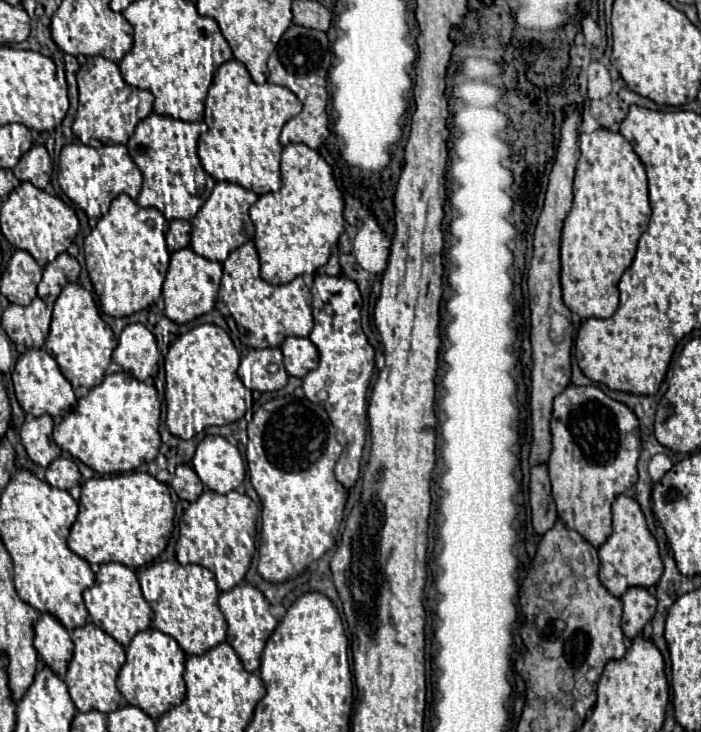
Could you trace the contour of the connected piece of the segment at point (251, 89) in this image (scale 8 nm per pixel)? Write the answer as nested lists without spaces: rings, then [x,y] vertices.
[[[230,60],[222,64],[218,72],[214,74],[212,86],[206,96],[204,122],[208,124],[208,132],[204,132],[198,140],[198,156],[204,170],[218,182],[238,184],[246,190],[252,190],[258,196],[266,192],[278,192],[280,190],[280,154],[282,154],[282,144],[278,140],[280,130],[284,122],[298,116],[300,110],[302,110],[302,102],[288,88],[268,84],[268,82],[264,86],[254,84],[248,70],[238,60]]]

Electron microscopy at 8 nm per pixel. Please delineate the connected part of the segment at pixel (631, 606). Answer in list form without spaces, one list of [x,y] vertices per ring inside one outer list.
[[[630,588],[624,596],[624,614],[622,614],[622,630],[628,640],[642,634],[644,626],[656,614],[656,598],[646,588]]]

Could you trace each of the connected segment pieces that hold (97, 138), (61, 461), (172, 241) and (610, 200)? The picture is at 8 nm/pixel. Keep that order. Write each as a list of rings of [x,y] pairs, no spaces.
[[[102,56],[88,58],[86,64],[78,72],[78,90],[80,90],[80,106],[74,120],[76,138],[86,144],[128,144],[136,124],[152,114],[154,96],[148,90],[132,88],[124,82],[120,68],[116,62],[110,62]]]
[[[60,456],[58,460],[54,460],[46,468],[46,482],[54,488],[70,490],[70,488],[74,488],[82,482],[82,476],[80,476],[78,466],[74,464],[74,460],[70,460],[66,456]]]
[[[188,220],[170,222],[170,230],[166,234],[166,246],[170,252],[178,252],[190,246],[190,222]]]
[[[598,128],[592,134],[580,134],[580,160],[574,176],[574,204],[562,228],[562,296],[570,312],[580,318],[610,318],[618,308],[618,278],[630,268],[638,240],[648,228],[650,202],[644,164],[622,134]]]

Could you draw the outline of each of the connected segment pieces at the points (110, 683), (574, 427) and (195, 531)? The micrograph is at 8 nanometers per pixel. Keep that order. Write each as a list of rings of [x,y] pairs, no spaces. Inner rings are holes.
[[[86,624],[82,628],[76,628],[72,632],[72,642],[74,642],[74,658],[68,664],[66,672],[66,686],[70,692],[70,698],[76,706],[78,712],[90,712],[98,710],[102,714],[110,714],[122,706],[122,694],[116,688],[116,678],[120,668],[126,662],[126,652],[124,648],[106,632],[102,632],[94,624]]]
[[[568,386],[554,398],[552,454],[548,474],[558,518],[588,544],[600,548],[612,534],[612,502],[638,480],[638,420],[630,408],[608,398],[598,386]]]
[[[206,490],[180,518],[180,538],[176,544],[176,558],[182,566],[198,564],[210,568],[216,576],[218,588],[222,592],[232,590],[244,582],[250,568],[252,556],[256,552],[256,504],[240,492],[216,494]]]

